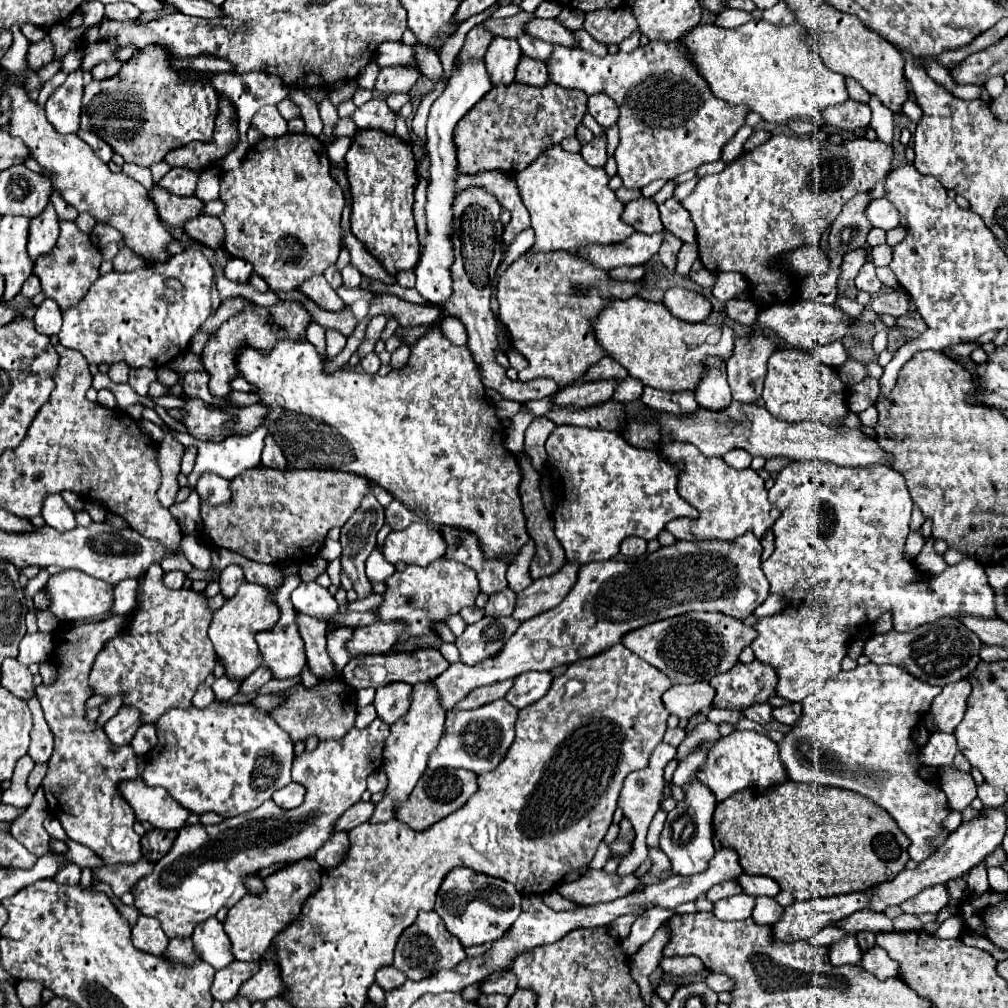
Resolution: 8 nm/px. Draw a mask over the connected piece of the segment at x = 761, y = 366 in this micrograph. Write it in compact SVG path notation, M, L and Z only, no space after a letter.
M738 336L734 342L734 354L726 362L728 386L732 398L738 402L752 402L760 398L764 386L766 362L776 352L776 346L766 336Z

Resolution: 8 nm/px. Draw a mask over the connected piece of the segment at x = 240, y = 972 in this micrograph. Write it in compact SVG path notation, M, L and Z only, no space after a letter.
M232 962L230 966L216 970L214 982L212 982L212 996L214 1000L228 1000L234 998L242 986L252 974L256 974L258 962Z

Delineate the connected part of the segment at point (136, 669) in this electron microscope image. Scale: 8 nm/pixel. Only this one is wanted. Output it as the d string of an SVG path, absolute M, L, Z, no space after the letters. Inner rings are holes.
M158 564L148 568L128 630L104 646L90 672L90 686L96 694L122 694L124 704L140 708L142 722L150 724L164 710L192 706L190 700L196 686L214 670L216 658L208 638L208 626L212 622L208 598L190 588L166 588L162 574Z

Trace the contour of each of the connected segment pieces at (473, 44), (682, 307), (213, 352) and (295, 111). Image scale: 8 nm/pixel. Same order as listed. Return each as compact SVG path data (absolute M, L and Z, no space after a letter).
M482 24L474 26L468 34L466 34L466 42L462 46L462 52L460 52L460 60L468 60L468 58L484 58L490 42L492 42L494 34L488 32Z
M670 288L664 296L664 306L680 320L684 322L704 322L710 312L712 312L712 304L710 300L694 290L686 290L686 288Z
M276 302L274 306L256 306L256 304L248 304L244 306L244 310L226 320L216 334L206 342L206 348L202 352L202 362L206 372L210 374L210 392L214 396L228 396L232 392L230 382L240 376L238 368L236 368L236 356L244 346L252 346L256 350L260 350L260 354L268 354L278 340L282 338L290 338L290 340L300 340L306 338L306 328L312 322L312 316L308 314L308 310L302 306L302 302Z
M284 98L284 102L278 104L278 112L284 114L286 120L292 120L292 118L298 118L300 116L300 108L290 98Z

